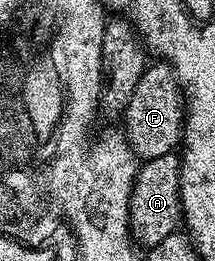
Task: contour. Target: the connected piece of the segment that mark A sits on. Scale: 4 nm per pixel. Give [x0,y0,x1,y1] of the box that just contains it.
[130,151,184,245]

